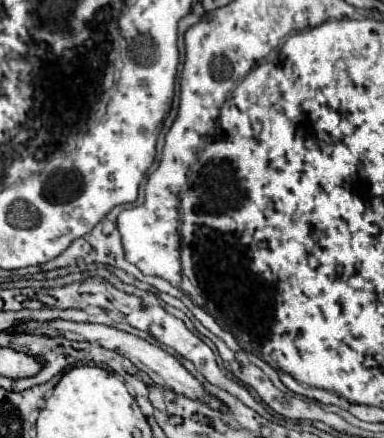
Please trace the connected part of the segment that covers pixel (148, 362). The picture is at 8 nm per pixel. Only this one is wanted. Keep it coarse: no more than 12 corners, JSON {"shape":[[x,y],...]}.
{"shape":[[27,322],[21,328],[95,342],[129,358],[151,380],[193,400],[203,384],[163,348],[103,324]]}

